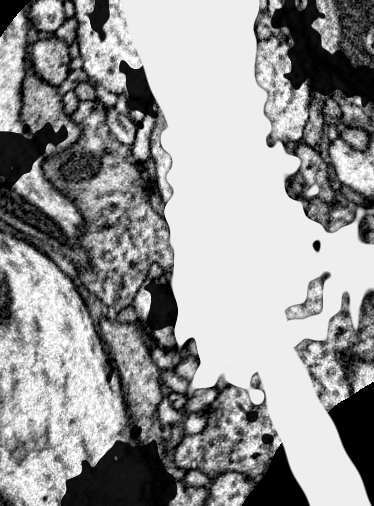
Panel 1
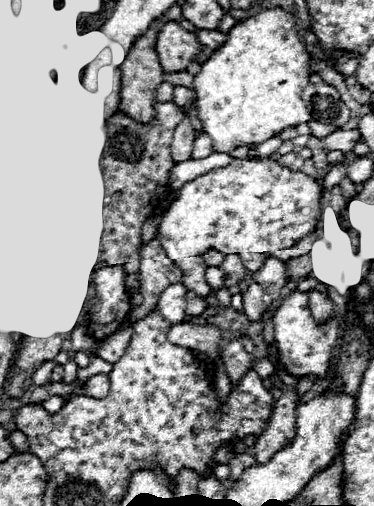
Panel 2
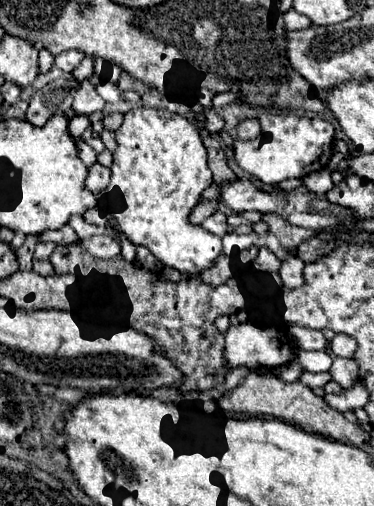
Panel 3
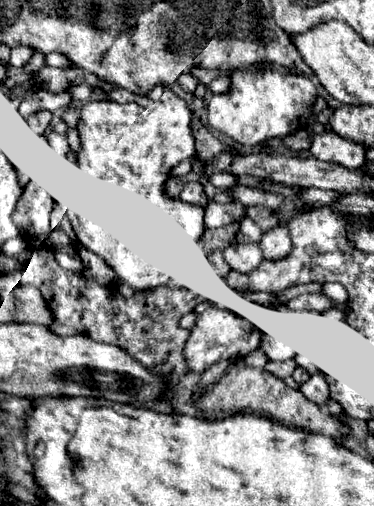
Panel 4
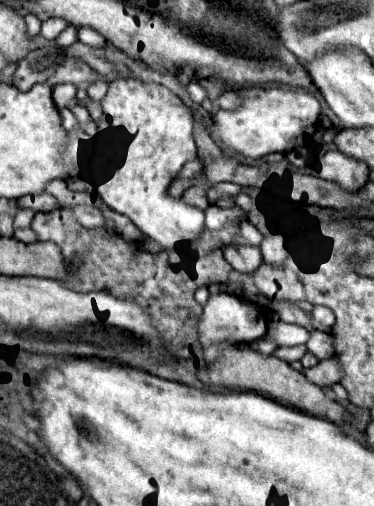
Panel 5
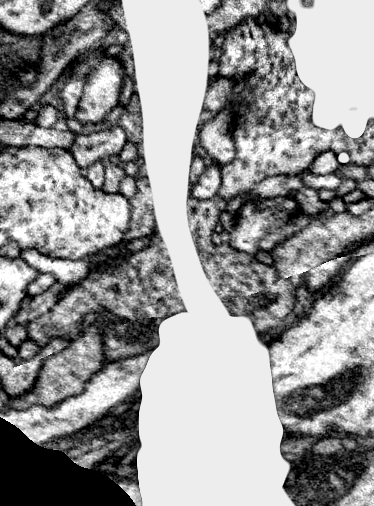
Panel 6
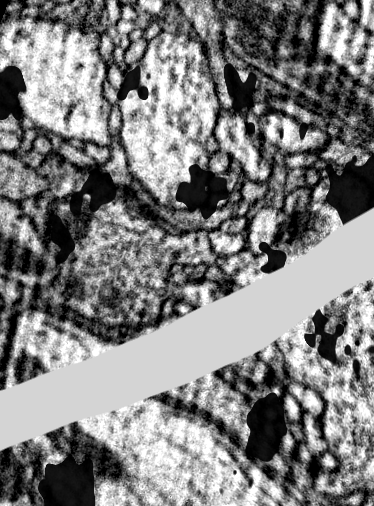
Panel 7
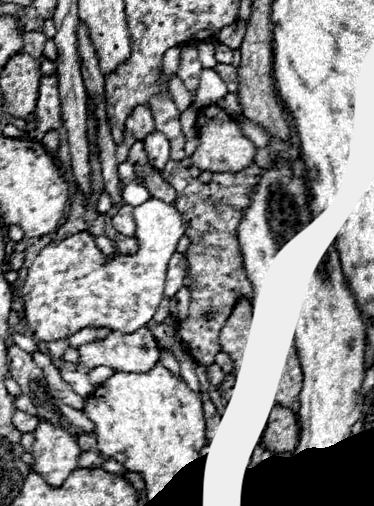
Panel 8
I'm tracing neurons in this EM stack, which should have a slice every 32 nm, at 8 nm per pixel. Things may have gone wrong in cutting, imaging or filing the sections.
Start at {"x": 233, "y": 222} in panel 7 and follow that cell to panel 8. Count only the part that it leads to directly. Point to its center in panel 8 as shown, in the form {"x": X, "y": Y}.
{"x": 137, "y": 153}

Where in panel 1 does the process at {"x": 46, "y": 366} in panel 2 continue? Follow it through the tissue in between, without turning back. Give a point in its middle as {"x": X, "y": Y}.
{"x": 167, "y": 415}

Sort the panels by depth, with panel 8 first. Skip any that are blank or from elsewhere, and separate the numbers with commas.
8, 4, 5, 3, 1, 2, 6, 7

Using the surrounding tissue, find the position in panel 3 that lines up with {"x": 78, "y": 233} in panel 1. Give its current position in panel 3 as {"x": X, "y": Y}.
{"x": 141, "y": 351}

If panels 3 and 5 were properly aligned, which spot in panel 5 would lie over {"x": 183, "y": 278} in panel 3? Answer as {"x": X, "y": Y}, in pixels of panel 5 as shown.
{"x": 163, "y": 248}

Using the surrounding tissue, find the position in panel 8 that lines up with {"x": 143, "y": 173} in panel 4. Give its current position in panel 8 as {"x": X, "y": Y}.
{"x": 115, "y": 275}

